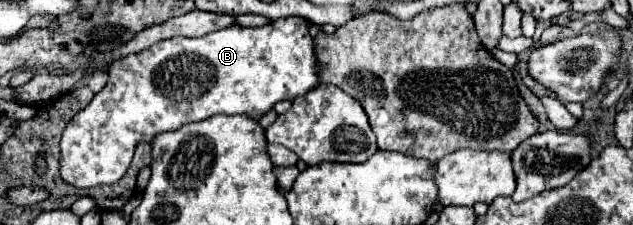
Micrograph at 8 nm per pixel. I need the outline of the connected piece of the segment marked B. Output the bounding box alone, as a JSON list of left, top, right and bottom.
[60,18,318,188]

